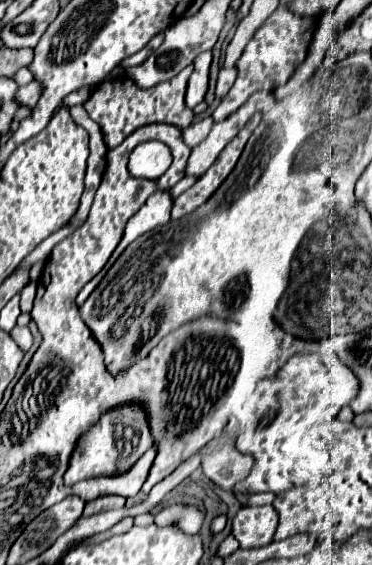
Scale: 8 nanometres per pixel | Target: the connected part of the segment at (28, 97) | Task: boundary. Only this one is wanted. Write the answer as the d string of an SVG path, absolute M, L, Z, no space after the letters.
M31 82L31 84L27 84L25 88L19 88L19 90L17 90L17 102L19 102L19 106L33 108L33 106L37 104L39 94L41 94L39 82Z

